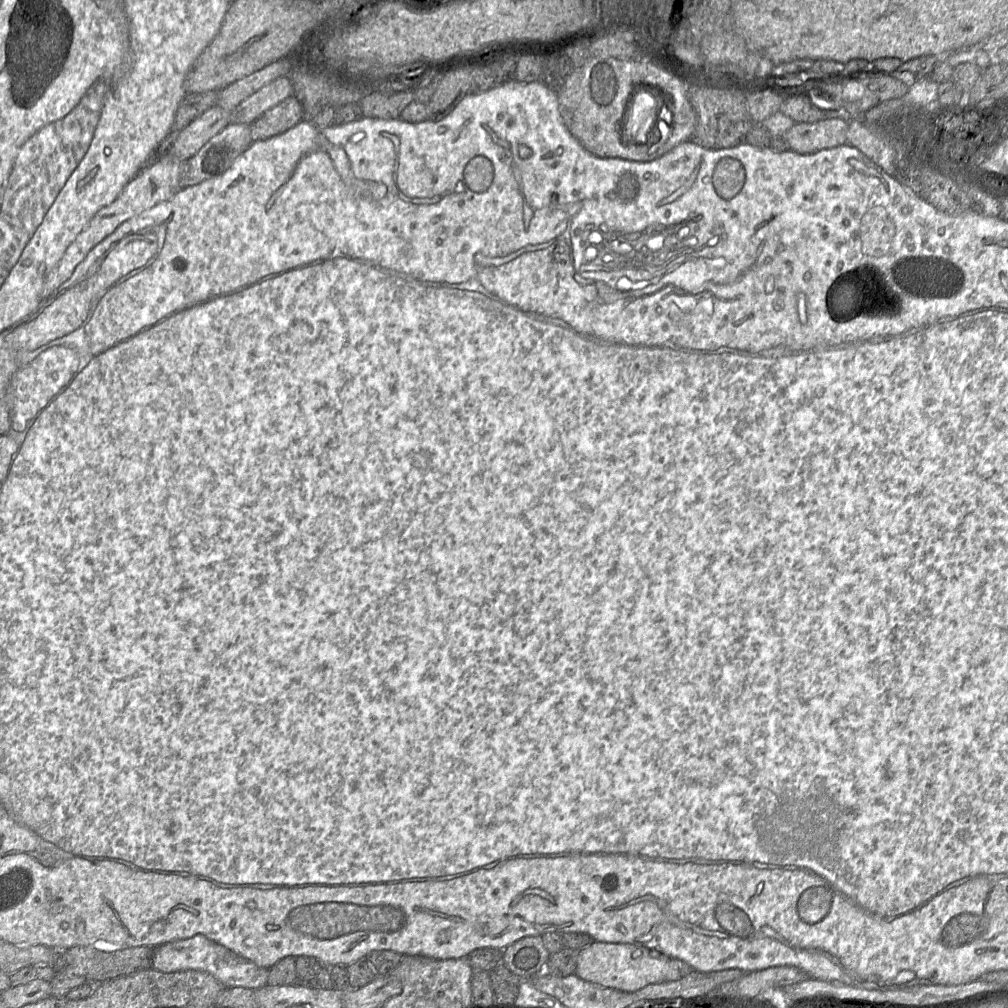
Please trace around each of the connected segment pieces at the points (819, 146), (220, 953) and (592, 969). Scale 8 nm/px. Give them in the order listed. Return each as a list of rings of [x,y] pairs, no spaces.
[[[829,118],[816,122],[795,123],[786,133],[790,150],[811,154],[847,143],[848,122]]]
[[[202,934],[190,938],[167,942],[155,948],[152,967],[161,972],[180,970],[202,970],[212,974],[224,987],[259,989],[267,985],[269,969],[259,967],[252,961],[239,956],[225,946],[208,939]]]
[[[593,941],[589,946],[579,950],[578,964],[574,974],[584,981],[598,984],[602,987],[625,992],[634,992],[649,984],[666,981],[668,960],[670,959],[675,958],[668,958],[655,949],[648,949],[643,946]]]

